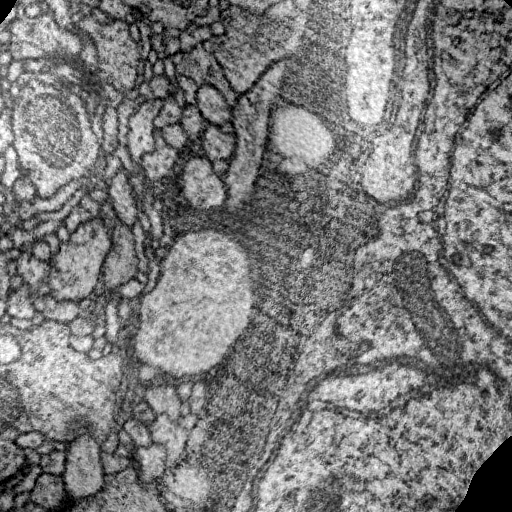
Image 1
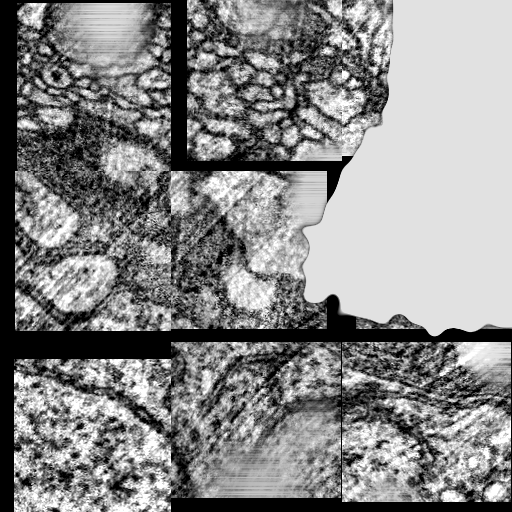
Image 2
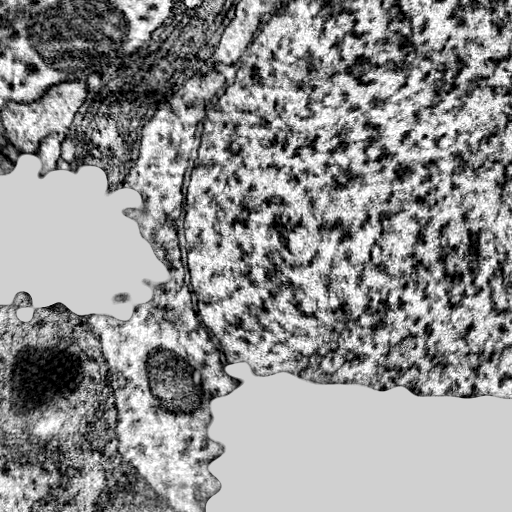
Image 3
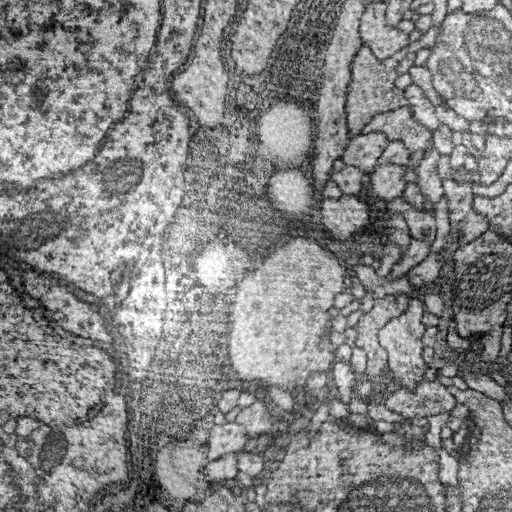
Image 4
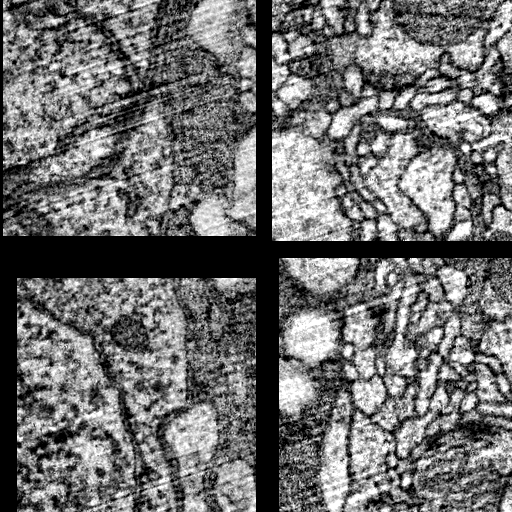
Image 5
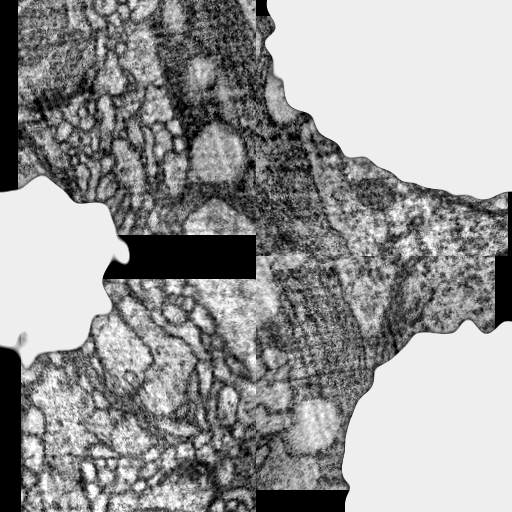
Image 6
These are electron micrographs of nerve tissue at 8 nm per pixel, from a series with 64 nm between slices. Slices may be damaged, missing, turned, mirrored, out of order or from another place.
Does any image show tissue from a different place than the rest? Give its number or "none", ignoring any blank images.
3

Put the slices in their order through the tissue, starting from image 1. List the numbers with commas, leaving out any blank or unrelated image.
1, 4, 5, 6, 2

